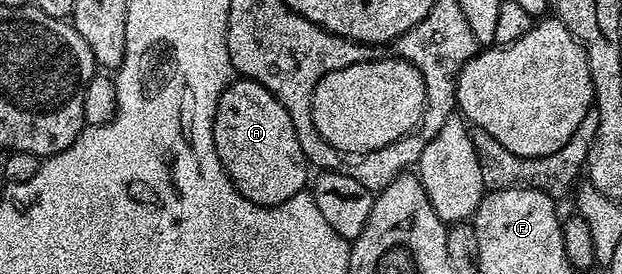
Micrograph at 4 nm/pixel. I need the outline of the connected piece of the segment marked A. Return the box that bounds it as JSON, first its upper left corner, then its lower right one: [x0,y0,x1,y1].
[213,78,311,208]

